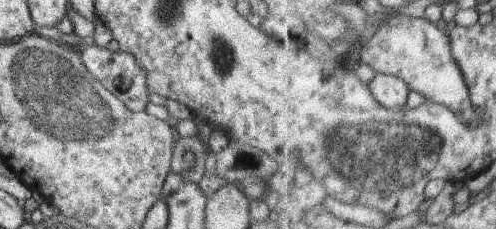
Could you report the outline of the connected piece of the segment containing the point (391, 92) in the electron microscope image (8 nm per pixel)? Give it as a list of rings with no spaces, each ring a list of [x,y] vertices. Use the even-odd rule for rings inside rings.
[[[376,73],[369,86],[373,96],[388,110],[407,107],[411,89],[398,76]]]

